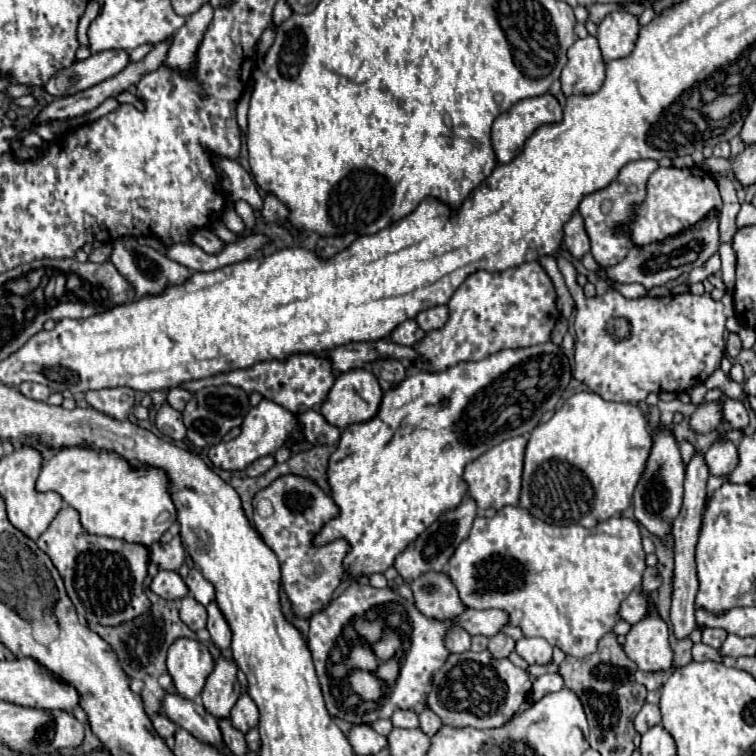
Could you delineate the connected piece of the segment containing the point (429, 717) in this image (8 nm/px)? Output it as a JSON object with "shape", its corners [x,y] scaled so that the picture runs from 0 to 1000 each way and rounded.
{"shape":[[[562,937],[557,944],[554,944],[554,963],[565,971],[565,974],[573,974],[581,963],[586,960],[586,955],[578,950],[578,944],[573,944],[567,937]]]}

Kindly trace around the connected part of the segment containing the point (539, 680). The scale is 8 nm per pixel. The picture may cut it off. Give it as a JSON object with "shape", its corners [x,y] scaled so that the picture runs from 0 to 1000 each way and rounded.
{"shape":[[[718,892],[718,894],[710,894],[708,902],[705,902],[705,910],[702,910],[702,926],[710,929],[710,926],[716,926],[724,918],[739,915],[742,910],[745,910],[745,897],[739,892]]]}

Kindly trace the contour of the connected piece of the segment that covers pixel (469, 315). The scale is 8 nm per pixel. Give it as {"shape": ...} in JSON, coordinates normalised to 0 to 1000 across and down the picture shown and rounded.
{"shape":[[[692,347],[689,352],[665,357],[665,360],[626,360],[591,399],[594,421],[583,437],[562,439],[562,447],[546,458],[552,463],[552,479],[546,479],[554,489],[583,492],[594,484],[602,484],[612,476],[639,476],[665,460],[687,460],[687,458],[708,458],[729,450],[729,437],[739,421],[739,410],[734,405],[734,378],[724,360],[713,347]]]}

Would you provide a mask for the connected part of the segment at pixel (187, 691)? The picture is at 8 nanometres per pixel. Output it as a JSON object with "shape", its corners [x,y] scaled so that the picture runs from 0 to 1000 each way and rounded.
{"shape":[[[234,844],[234,849],[229,849],[224,854],[224,862],[221,862],[221,886],[229,897],[229,905],[234,910],[234,915],[242,921],[242,923],[261,923],[271,907],[271,899],[274,894],[282,889],[282,870],[274,860],[271,852],[266,852],[263,847],[253,847],[253,844]]]}

